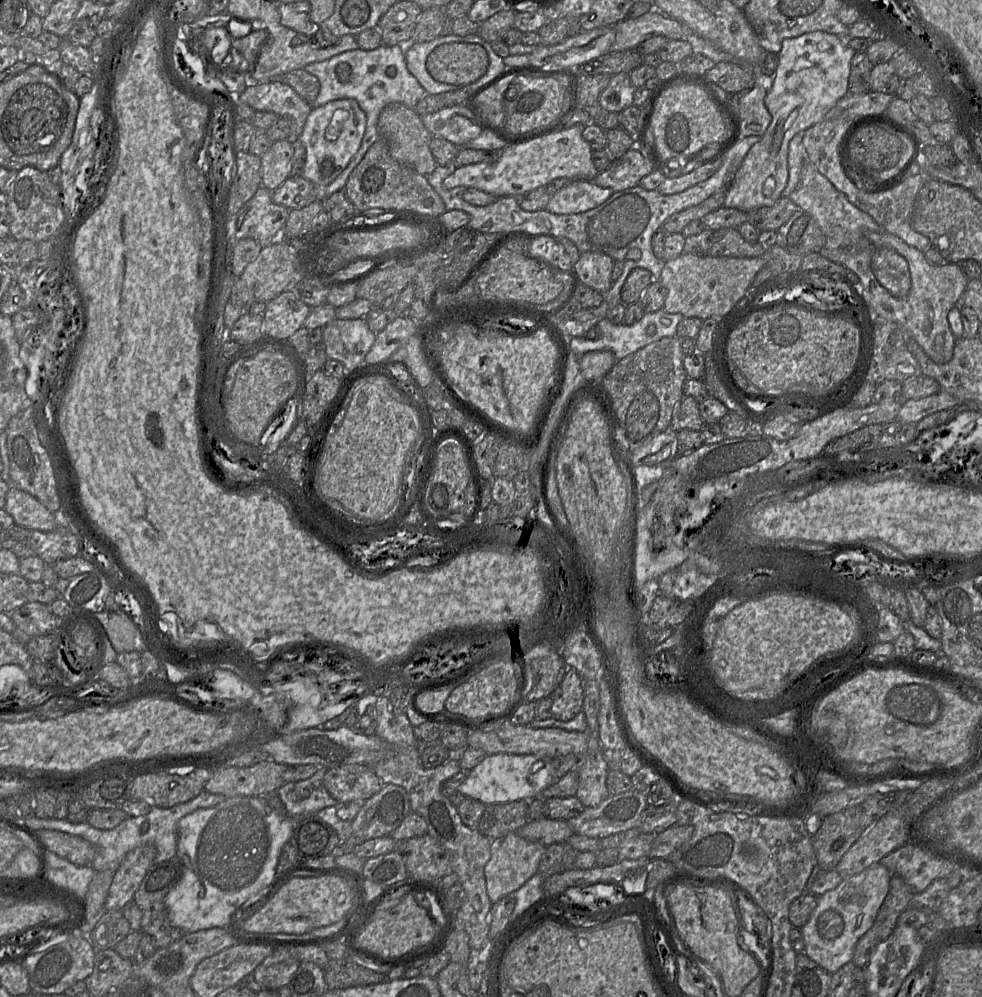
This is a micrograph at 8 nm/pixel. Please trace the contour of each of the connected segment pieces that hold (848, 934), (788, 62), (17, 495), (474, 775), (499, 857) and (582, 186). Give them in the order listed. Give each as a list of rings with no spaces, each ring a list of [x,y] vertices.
[[[875,863],[822,894],[809,920],[802,927],[805,954],[829,974],[852,961],[857,942],[873,926],[889,893],[891,878],[891,872],[885,866]]]
[[[815,31],[794,38],[784,39],[778,53],[779,64],[771,80],[767,82],[765,106],[771,116],[771,122],[760,140],[745,155],[736,170],[725,197],[723,207],[734,208],[744,212],[756,211],[771,206],[781,196],[788,181],[788,146],[792,137],[804,132],[809,127],[821,122],[826,113],[849,93],[851,59],[855,50],[846,45],[846,40],[824,31]]]
[[[10,486],[3,508],[15,524],[31,531],[49,532],[57,526],[67,527],[61,508],[52,513],[37,498],[15,486]]]
[[[487,754],[477,766],[468,772],[466,780],[458,790],[464,796],[478,800],[485,805],[531,800],[540,797],[543,790],[555,781],[553,759],[556,758],[541,758],[528,754]]]
[[[510,832],[501,840],[494,842],[491,857],[484,868],[487,893],[492,903],[518,890],[538,872],[540,861],[547,847],[521,837],[518,832]]]
[[[573,180],[553,194],[546,210],[555,214],[575,214],[591,210],[604,203],[614,191],[597,186],[590,180]]]

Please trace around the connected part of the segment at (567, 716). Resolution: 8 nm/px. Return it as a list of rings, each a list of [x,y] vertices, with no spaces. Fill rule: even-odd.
[[[567,668],[564,678],[551,696],[553,717],[562,721],[573,719],[583,710],[583,679],[575,669]]]

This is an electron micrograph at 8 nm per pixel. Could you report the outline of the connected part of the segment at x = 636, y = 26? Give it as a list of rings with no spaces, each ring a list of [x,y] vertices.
[[[652,11],[637,17],[625,18],[615,25],[613,51],[633,50],[653,36],[664,36],[668,40],[679,40],[685,35],[685,26],[662,12]]]

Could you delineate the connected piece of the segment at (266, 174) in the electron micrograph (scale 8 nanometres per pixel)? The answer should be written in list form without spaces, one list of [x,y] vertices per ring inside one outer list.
[[[287,140],[274,142],[261,158],[262,185],[270,191],[279,188],[291,175],[294,145]]]

